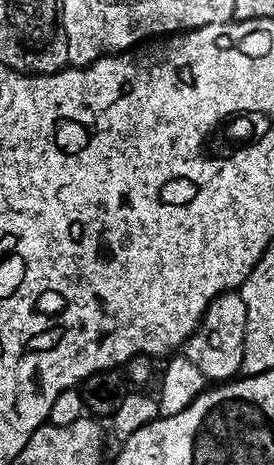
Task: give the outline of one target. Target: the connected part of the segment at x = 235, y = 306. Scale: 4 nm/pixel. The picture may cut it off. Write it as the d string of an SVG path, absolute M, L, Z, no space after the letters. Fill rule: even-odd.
M238 292L223 293L213 301L203 317L203 322L185 346L186 360L190 361L192 369L201 371L201 375L211 383L226 383L234 381L243 373L245 359L245 343L247 342L247 308Z

